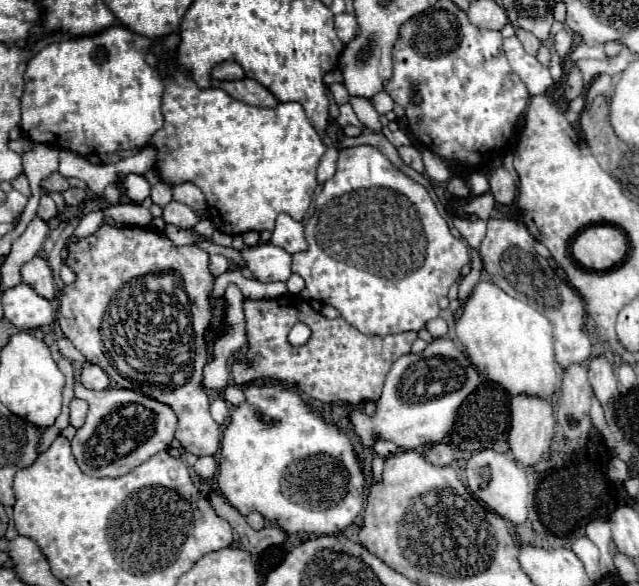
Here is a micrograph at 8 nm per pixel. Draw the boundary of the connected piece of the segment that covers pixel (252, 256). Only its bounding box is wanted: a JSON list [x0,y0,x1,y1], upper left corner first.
[241,243,291,281]

